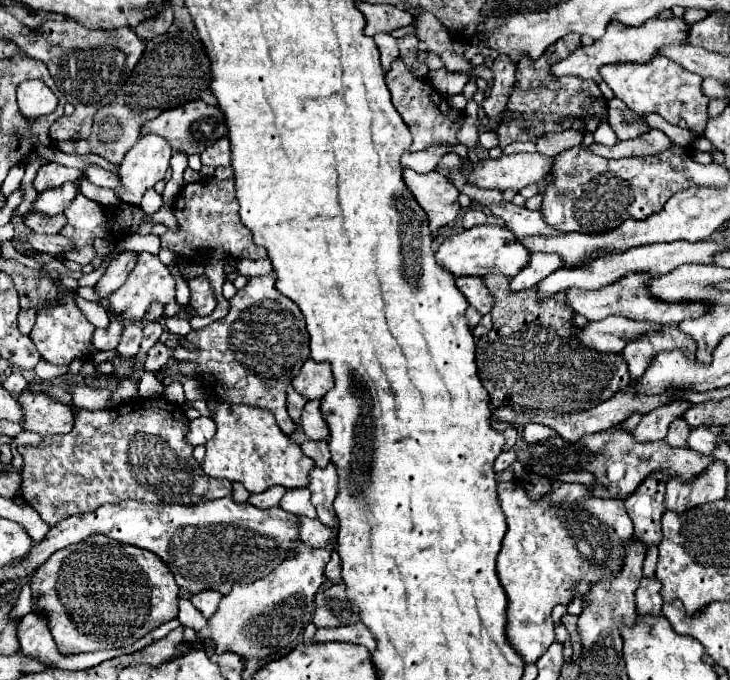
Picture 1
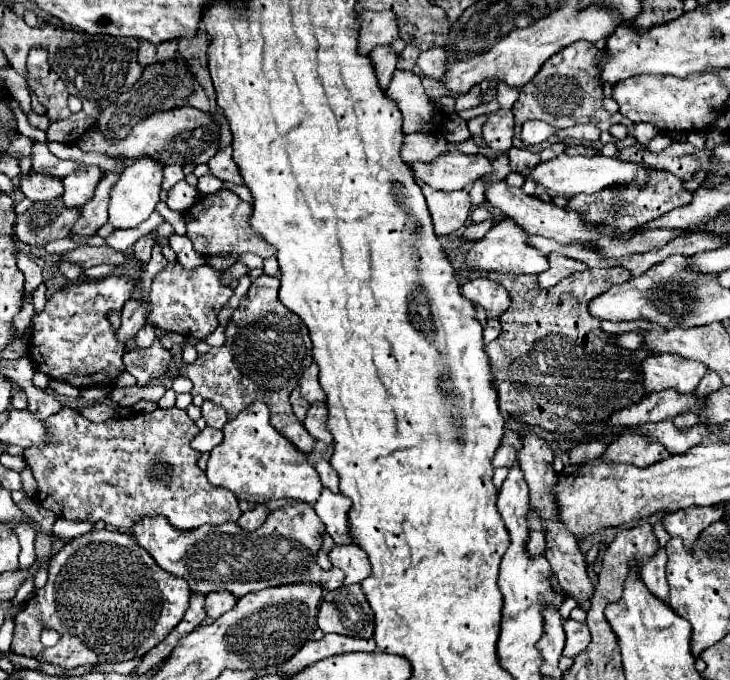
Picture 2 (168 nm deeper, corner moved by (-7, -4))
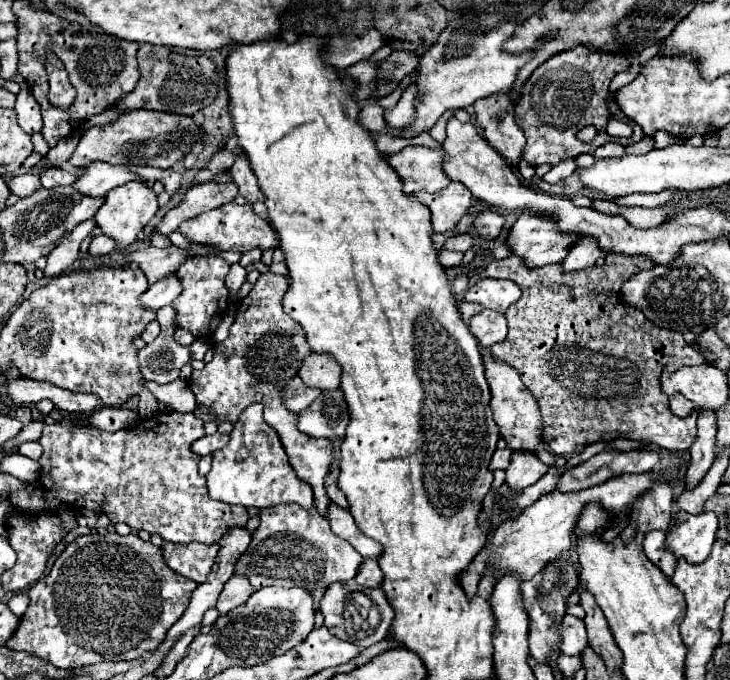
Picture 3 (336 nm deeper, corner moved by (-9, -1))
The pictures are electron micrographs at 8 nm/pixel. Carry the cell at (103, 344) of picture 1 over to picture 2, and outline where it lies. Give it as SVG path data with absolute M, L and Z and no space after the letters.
M131 298L123 310L121 310L121 326L117 330L117 338L125 344L129 338L133 338L137 334L137 330L141 330L141 326L145 326L147 322L147 302L141 298Z

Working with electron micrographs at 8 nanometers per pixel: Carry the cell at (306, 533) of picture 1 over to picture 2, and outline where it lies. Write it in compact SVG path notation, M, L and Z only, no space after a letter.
M333 546L329 552L329 560L335 568L345 572L345 584L359 584L371 574L371 564L367 554L359 546Z

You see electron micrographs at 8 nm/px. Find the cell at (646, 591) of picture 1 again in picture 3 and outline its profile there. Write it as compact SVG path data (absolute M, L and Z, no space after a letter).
M651 531L645 535L643 539L643 549L649 557L649 561L653 565L657 565L665 577L671 577L677 565L675 555L667 549L667 541L665 541L665 533L663 531Z

